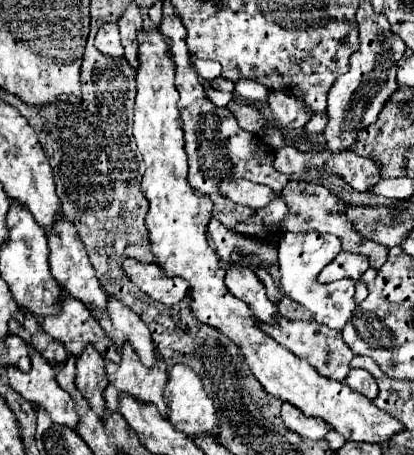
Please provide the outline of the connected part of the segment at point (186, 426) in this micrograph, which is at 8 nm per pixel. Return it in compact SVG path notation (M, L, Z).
M172 365L168 371L168 381L164 387L164 399L168 405L168 419L172 425L186 433L188 437L194 437L198 433L218 433L218 417L212 399L206 395L200 377L188 367L188 365Z

